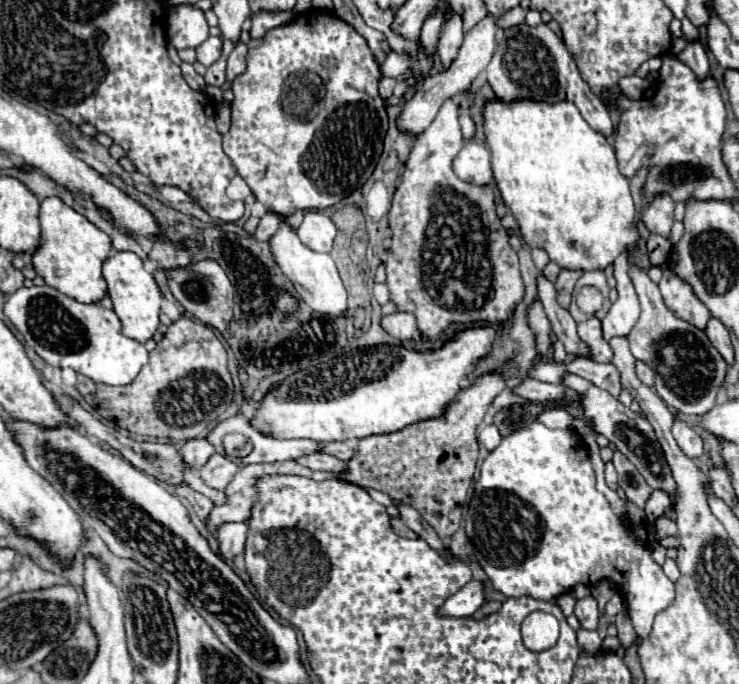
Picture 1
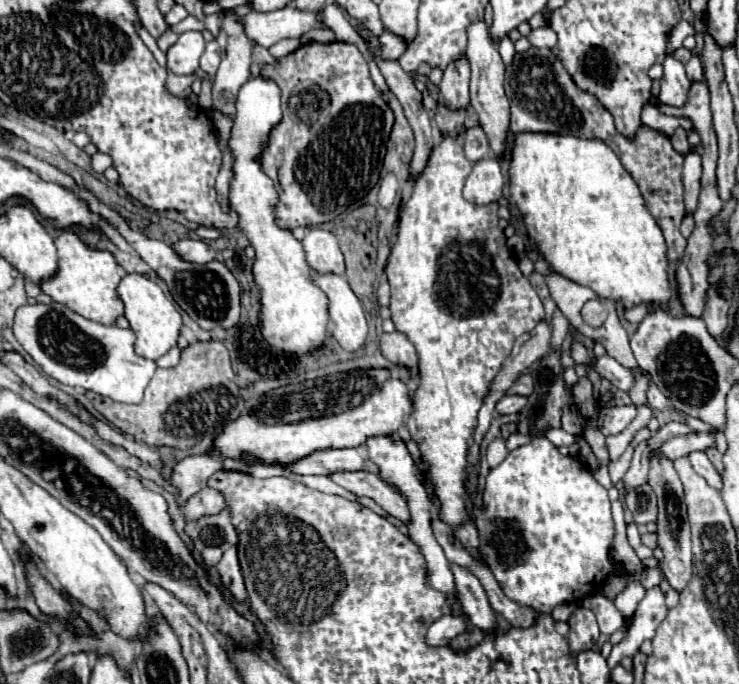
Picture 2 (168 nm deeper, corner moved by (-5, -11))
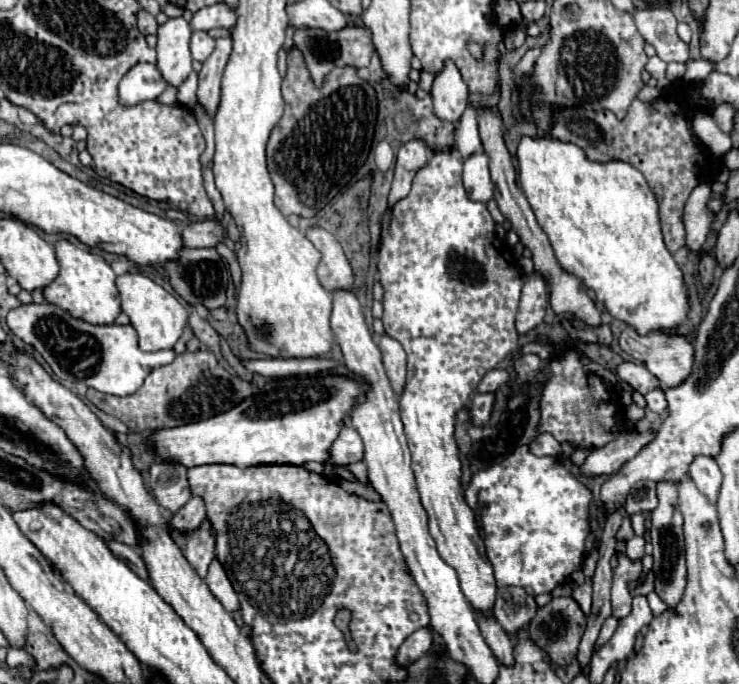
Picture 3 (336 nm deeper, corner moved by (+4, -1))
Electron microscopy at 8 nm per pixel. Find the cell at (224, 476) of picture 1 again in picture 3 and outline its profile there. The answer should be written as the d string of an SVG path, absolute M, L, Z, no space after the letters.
M191 497L187 501L187 505L183 505L183 509L179 509L179 513L173 513L171 525L179 531L191 531L191 529L197 529L203 519L205 519L203 499L201 497Z

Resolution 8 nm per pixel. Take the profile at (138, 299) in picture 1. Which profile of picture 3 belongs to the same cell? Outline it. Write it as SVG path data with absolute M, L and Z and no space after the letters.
M123 273L117 277L115 283L121 297L121 309L129 315L131 325L139 335L139 347L143 351L171 349L175 341L181 337L183 327L187 323L187 313L183 305L143 273Z

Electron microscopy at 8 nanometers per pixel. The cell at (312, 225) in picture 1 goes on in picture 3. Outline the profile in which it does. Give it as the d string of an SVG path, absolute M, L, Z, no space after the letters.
M309 227L307 239L315 245L315 249L321 253L321 263L317 267L319 281L325 289L351 289L353 285L353 273L351 265L339 245L339 241L321 227Z

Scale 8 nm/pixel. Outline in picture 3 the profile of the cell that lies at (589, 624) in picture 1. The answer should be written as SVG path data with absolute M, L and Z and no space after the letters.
M557 597L557 599L551 599L549 605L537 609L537 615L531 619L527 629L531 633L531 639L549 653L551 661L563 667L575 659L585 625L587 625L587 617L581 611L579 603L573 597Z

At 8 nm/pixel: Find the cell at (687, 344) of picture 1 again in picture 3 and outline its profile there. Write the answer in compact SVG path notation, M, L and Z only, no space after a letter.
M625 327L619 335L619 345L627 355L641 361L667 389L681 385L691 375L691 365L695 359L695 347L693 347L693 337L689 337L689 335L677 335L677 333L659 331L659 329L655 329L647 335L639 335L635 329Z

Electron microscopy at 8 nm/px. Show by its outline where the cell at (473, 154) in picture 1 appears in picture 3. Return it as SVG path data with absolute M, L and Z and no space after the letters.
M479 151L463 161L463 185L473 201L487 203L493 197L493 183L489 177L489 157Z

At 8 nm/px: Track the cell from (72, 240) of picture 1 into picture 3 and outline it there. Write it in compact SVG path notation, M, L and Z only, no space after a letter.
M67 239L57 241L55 251L59 261L59 275L49 285L43 287L45 299L87 323L93 323L93 325L113 323L121 307L119 307L119 293L115 289L115 273L109 267L109 263L101 255L81 249Z

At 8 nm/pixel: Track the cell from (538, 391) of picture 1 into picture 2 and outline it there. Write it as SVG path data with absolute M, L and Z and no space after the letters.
M504 395L498 403L496 403L496 411L500 415L510 415L510 413L520 413L520 407L524 407L526 397L522 395Z

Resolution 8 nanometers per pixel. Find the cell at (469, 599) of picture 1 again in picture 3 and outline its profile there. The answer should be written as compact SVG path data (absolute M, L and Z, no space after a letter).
M421 627L417 629L411 637L407 637L407 641L401 645L399 653L397 653L397 661L401 665L409 665L413 661L417 661L423 653L427 653L431 649L431 641L435 637L435 631L431 627Z

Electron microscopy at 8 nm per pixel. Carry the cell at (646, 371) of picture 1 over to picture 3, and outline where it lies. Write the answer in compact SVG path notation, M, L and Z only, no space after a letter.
M653 389L651 393L647 393L645 401L647 401L647 409L651 409L655 413L661 413L667 407L667 399L661 389Z

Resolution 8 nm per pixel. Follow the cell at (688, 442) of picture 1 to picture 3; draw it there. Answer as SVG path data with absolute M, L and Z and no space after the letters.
M695 457L695 461L691 461L689 475L695 481L697 489L715 503L719 487L721 487L721 471L719 471L715 459L713 457Z

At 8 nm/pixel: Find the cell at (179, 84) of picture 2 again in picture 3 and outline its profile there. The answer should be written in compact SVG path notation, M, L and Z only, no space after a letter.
M139 63L119 83L119 99L123 105L137 105L147 99L157 99L167 87L167 81L163 81L155 65Z

